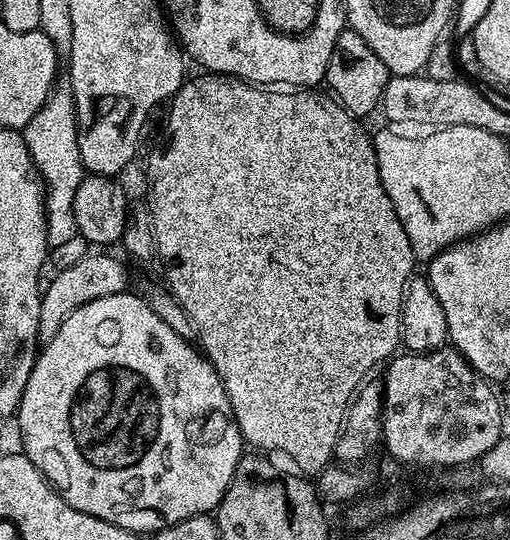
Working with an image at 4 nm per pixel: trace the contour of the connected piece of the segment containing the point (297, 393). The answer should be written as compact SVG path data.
M208 71L202 72L200 75L202 77L190 76L168 102L169 134L165 137L165 146L149 161L149 202L147 202L147 208L153 215L157 257L159 262L161 261L162 267L165 268L166 282L164 281L164 284L172 293L173 298L179 303L179 307L183 307L183 311L188 315L189 320L193 322L193 326L197 328L196 340L199 342L205 356L208 357L209 362L213 364L214 371L219 375L219 379L227 391L227 399L231 403L231 411L237 421L244 444L246 446L262 445L265 449L282 449L298 465L296 468L302 474L316 475L334 460L335 443L339 439L339 431L345 418L345 412L352 403L353 398L357 396L358 389L361 388L366 378L372 374L369 372L380 361L382 363L388 362L398 352L401 345L401 304L403 303L405 287L409 284L409 278L414 276L415 273L415 269L413 269L413 265L415 266L413 245L407 239L407 231L403 231L403 223L399 223L399 215L395 215L395 207L379 179L379 163L373 150L372 136L365 132L362 122L358 118L341 106L340 101L329 105L329 101L321 101L321 97L305 97L305 93L301 93L301 97L273 97L273 93L261 93L258 91L256 84L243 81L240 77L230 77L224 73L211 73Z

